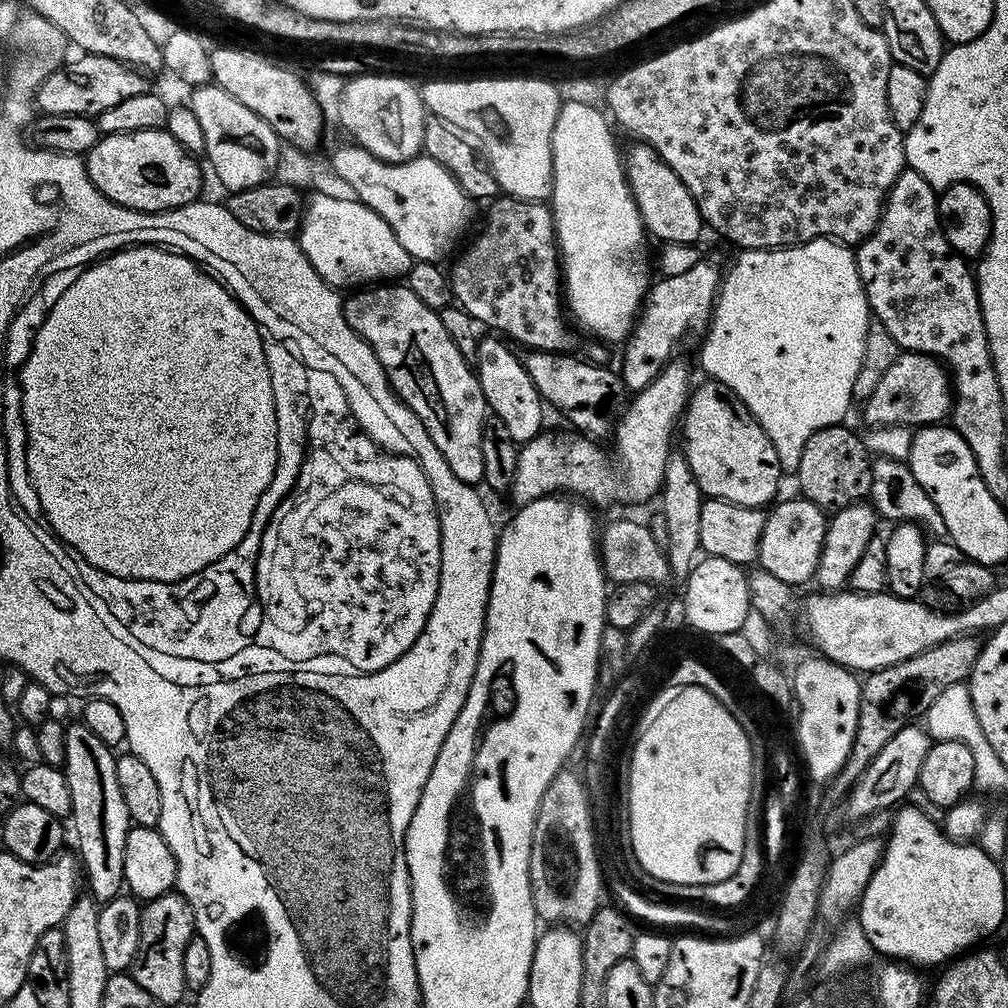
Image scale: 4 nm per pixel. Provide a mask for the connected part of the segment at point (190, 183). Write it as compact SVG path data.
M151 128L150 130L138 130L137 132L110 132L101 135L95 148L91 148L86 153L86 163L88 165L88 176L93 184L99 188L101 194L110 198L115 204L121 204L123 208L133 208L136 212L170 212L173 208L184 208L188 204L197 203L200 192L200 168L196 165L197 157L182 147L174 137L164 128Z

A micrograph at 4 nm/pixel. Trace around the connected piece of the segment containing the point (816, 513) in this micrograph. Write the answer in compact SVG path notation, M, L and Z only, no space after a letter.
M803 498L784 500L764 517L764 533L760 539L758 564L761 569L791 586L811 581L816 575L824 535L828 529L825 509Z

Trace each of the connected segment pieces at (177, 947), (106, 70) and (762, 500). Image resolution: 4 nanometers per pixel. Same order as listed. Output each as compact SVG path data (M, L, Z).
M176 890L147 901L140 913L142 938L138 942L138 954L132 963L130 975L138 986L142 986L142 990L147 990L162 1006L176 1004L186 993L182 958L186 954L189 938L194 935L196 916L190 902Z
M87 54L77 57L73 64L65 63L55 72L51 72L40 84L34 104L41 113L49 116L82 114L96 118L110 106L118 106L118 102L126 102L126 98L134 98L149 91L149 77L121 60Z
M707 382L691 393L686 411L682 416L684 440L688 443L686 457L700 489L713 499L728 500L744 508L762 508L776 494L780 484L781 449L772 443L761 421L755 417L746 405L733 398L722 384Z

